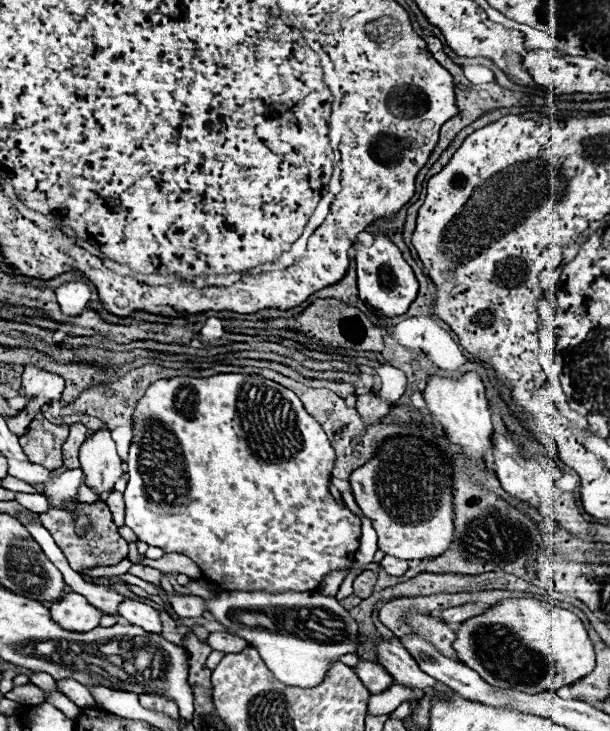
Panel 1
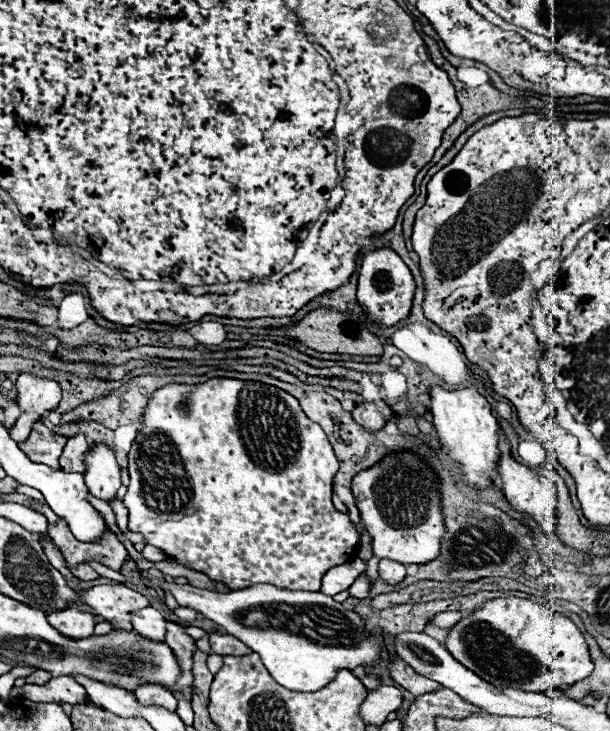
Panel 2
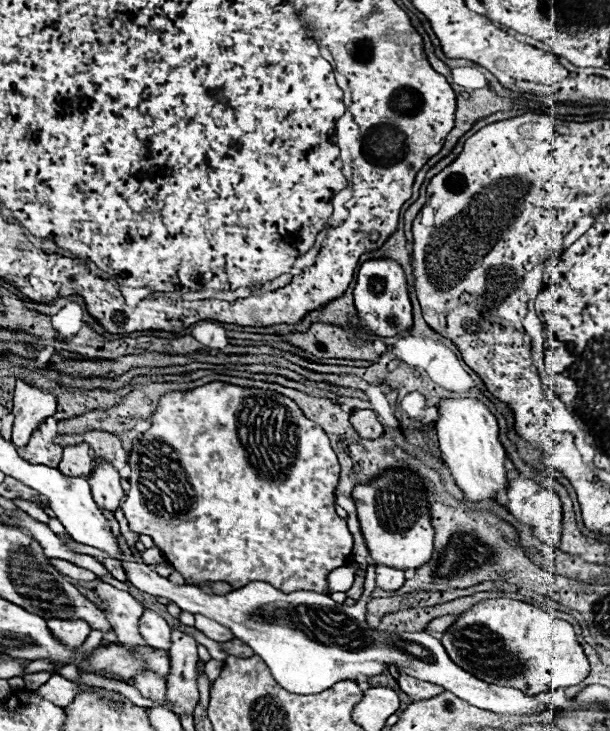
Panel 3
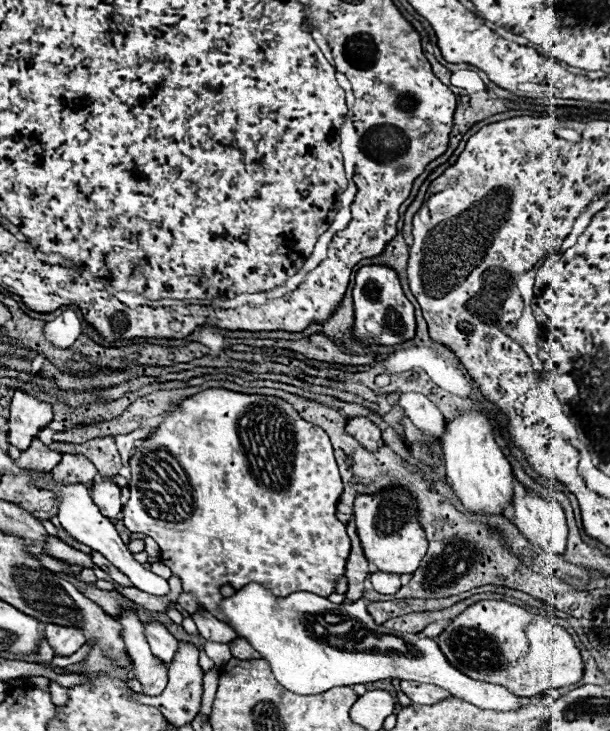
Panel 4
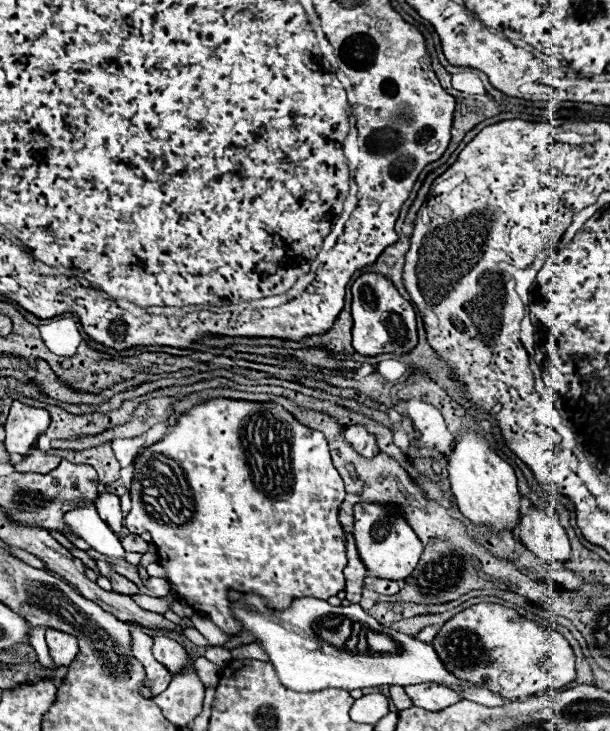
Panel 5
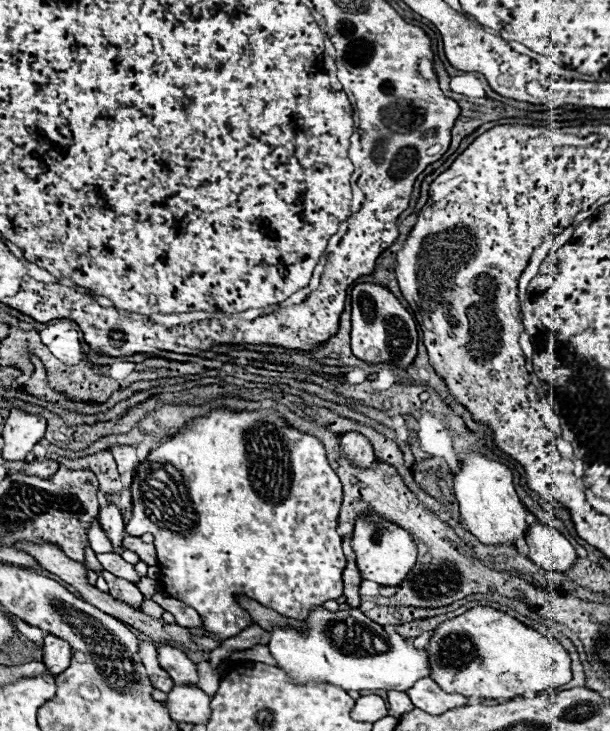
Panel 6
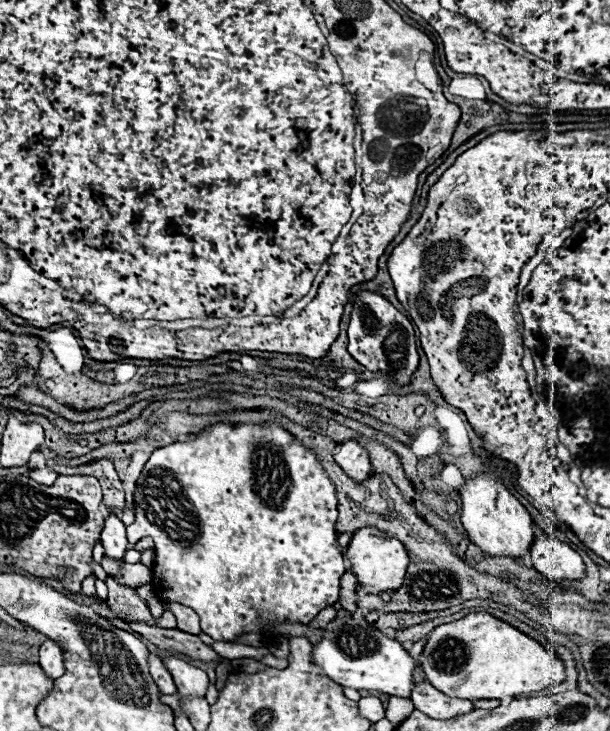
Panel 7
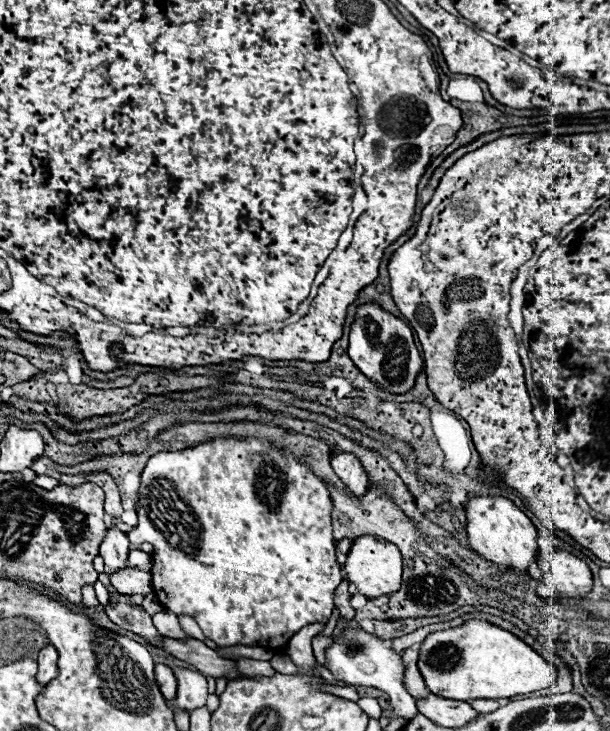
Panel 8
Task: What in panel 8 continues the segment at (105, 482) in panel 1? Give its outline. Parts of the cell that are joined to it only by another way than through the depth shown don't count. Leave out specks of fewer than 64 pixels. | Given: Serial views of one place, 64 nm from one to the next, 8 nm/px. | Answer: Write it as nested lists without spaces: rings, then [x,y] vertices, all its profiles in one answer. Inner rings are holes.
[[[110,526],[102,544],[100,544],[100,556],[104,558],[104,572],[112,574],[122,568],[126,568],[126,558],[130,552],[130,542],[124,532],[120,532],[116,526]]]

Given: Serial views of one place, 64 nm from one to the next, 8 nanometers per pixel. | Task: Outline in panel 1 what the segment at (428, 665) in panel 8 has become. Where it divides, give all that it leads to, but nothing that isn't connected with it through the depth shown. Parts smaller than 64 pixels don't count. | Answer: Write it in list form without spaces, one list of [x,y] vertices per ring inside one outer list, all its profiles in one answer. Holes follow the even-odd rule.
[[[532,598],[504,600],[488,608],[484,614],[466,620],[456,630],[454,650],[458,652],[460,660],[468,664],[468,668],[476,670],[488,684],[516,692],[556,690],[574,684],[576,680],[584,678],[594,670],[594,644],[590,642],[588,632],[580,622],[580,618],[566,608]]]

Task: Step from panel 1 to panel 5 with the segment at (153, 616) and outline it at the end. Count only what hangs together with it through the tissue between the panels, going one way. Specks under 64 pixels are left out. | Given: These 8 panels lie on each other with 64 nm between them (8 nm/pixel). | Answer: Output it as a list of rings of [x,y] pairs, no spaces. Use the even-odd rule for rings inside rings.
[[[154,630],[152,640],[154,640],[154,644],[152,644],[154,658],[160,664],[164,664],[172,674],[180,672],[180,668],[184,668],[188,664],[186,662],[186,650],[176,640],[172,640],[168,634]]]

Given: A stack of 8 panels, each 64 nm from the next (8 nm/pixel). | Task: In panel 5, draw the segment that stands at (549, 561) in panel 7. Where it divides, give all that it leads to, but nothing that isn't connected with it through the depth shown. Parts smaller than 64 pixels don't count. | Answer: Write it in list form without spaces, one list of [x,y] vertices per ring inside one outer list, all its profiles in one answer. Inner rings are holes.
[[[528,506],[528,514],[520,512],[518,536],[532,552],[542,560],[566,562],[570,558],[570,544],[564,526],[560,524],[560,514],[554,508],[538,510]]]

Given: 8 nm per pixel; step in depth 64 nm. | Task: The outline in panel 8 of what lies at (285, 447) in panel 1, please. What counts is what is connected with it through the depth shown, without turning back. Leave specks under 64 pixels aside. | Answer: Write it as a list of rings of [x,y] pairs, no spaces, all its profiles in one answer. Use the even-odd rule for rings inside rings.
[[[214,438],[184,450],[156,452],[140,478],[138,494],[138,524],[128,532],[132,548],[144,542],[154,546],[152,550],[152,586],[160,604],[174,614],[190,614],[200,624],[206,638],[218,646],[262,646],[272,652],[282,652],[286,642],[304,626],[328,620],[334,608],[334,592],[342,582],[342,566],[336,560],[336,544],[332,538],[332,500],[326,482],[322,482],[306,462],[296,458],[290,450],[280,444],[272,444],[264,438]]]

